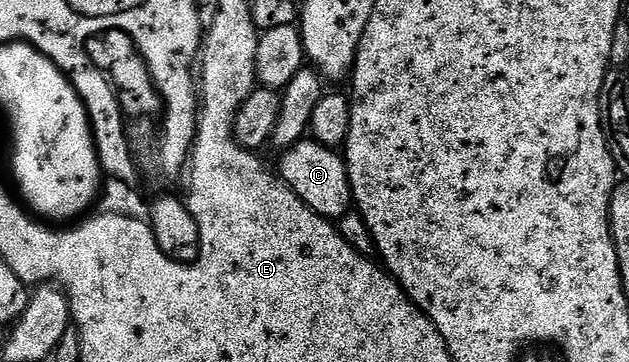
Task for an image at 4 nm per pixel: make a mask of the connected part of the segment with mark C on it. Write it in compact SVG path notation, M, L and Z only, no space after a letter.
M303 138L285 149L281 156L282 161L276 167L281 183L291 188L313 212L328 221L337 222L343 214L351 211L352 193L346 161L335 149L325 148L312 138Z

